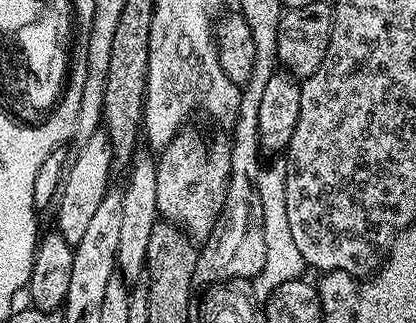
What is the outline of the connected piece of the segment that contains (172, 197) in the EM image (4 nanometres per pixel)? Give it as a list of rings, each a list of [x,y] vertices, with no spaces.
[[[180,130],[163,147],[156,159],[157,216],[174,224],[193,240],[205,240],[223,211],[230,176],[231,153],[225,140],[223,143],[222,140],[216,139],[212,144],[208,144],[198,132]]]

